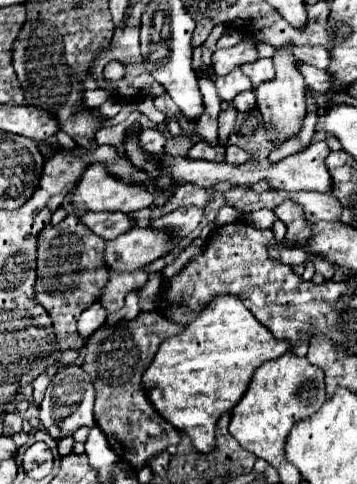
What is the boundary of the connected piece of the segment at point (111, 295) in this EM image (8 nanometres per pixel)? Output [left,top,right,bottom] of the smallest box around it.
[98,270,148,312]

